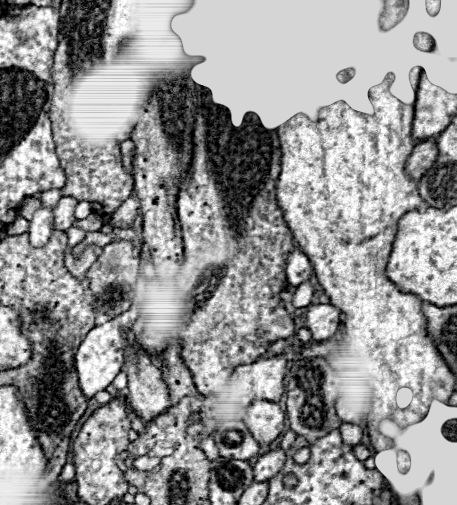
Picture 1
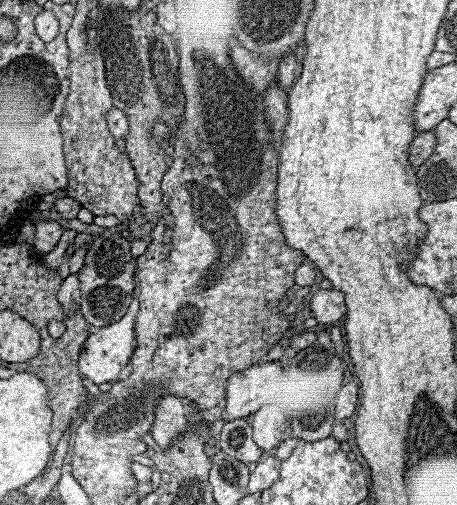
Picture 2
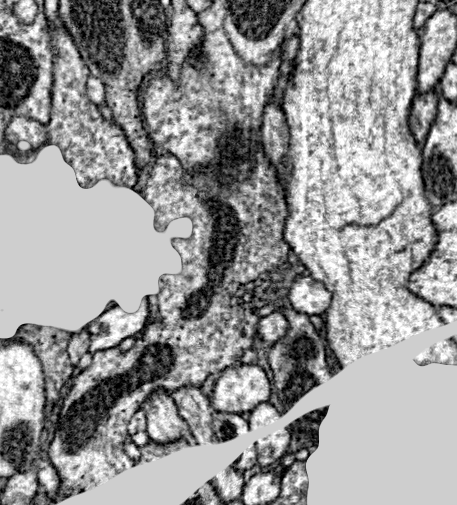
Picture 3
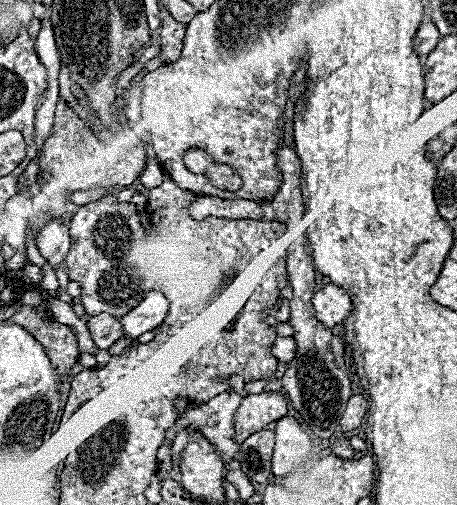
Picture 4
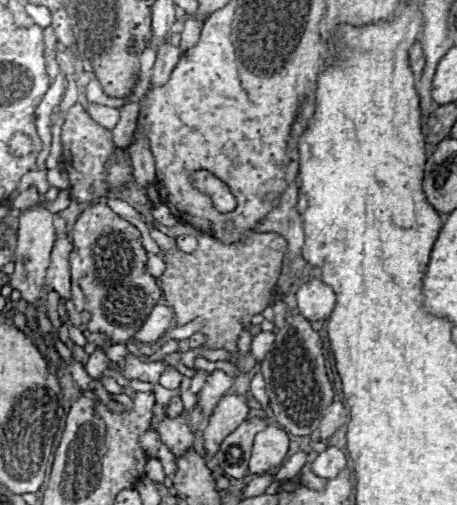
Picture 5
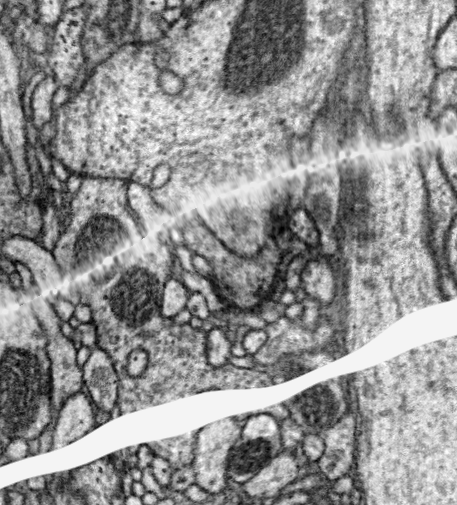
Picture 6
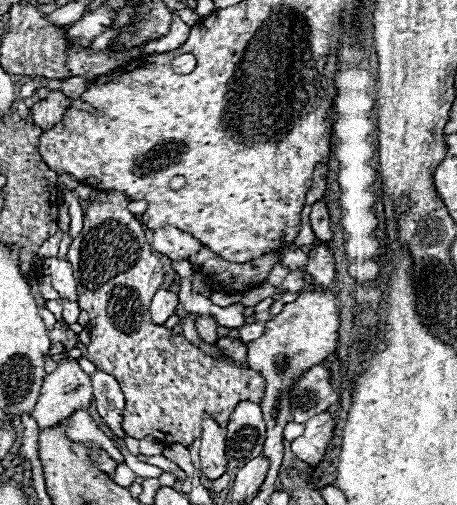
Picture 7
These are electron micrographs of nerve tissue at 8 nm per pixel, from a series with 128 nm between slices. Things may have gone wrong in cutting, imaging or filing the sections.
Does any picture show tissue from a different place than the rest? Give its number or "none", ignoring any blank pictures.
none

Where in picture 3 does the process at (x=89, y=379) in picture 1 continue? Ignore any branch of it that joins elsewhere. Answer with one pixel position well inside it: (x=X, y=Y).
(x=128, y=320)

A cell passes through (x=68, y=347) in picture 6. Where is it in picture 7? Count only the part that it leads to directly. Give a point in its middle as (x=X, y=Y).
(x=68, y=388)

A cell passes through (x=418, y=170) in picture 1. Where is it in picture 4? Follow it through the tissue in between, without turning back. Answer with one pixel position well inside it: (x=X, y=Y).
(x=442, y=142)

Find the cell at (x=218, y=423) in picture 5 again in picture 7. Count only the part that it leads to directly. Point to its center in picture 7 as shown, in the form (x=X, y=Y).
(x=213, y=454)

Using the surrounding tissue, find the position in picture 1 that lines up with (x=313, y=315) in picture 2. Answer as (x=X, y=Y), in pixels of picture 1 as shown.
(x=302, y=325)

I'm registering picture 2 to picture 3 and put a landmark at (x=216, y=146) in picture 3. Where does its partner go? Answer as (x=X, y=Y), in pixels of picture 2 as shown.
(x=221, y=169)

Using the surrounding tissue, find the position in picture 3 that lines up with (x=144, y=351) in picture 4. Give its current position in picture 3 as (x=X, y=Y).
(x=136, y=347)

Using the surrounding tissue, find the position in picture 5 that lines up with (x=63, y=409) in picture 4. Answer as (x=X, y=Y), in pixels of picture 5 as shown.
(x=64, y=426)

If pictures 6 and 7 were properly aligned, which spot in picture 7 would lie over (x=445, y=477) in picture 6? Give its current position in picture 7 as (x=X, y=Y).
(x=432, y=467)

